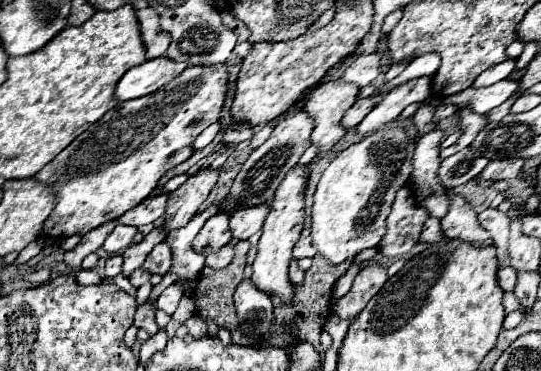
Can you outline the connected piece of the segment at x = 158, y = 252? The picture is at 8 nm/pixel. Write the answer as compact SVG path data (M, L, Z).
M166 242L158 244L146 258L144 262L144 268L150 270L152 274L160 274L164 276L168 270L170 270L170 264L172 264L172 252L170 252L170 246Z

